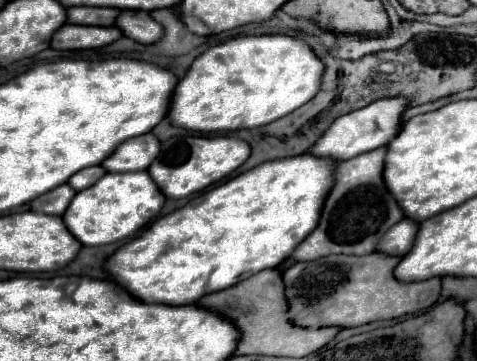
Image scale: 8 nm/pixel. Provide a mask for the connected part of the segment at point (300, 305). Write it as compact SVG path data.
M368 254L368 256L326 256L312 262L298 262L292 268L284 272L284 284L286 284L286 298L290 304L290 320L298 326L342 326L342 328L354 328L368 324L372 320L390 320L390 318L402 318L406 314L414 314L420 310L430 308L436 304L442 288L442 278L430 278L422 282L400 282L394 276L394 268L402 256L388 256L388 254Z

